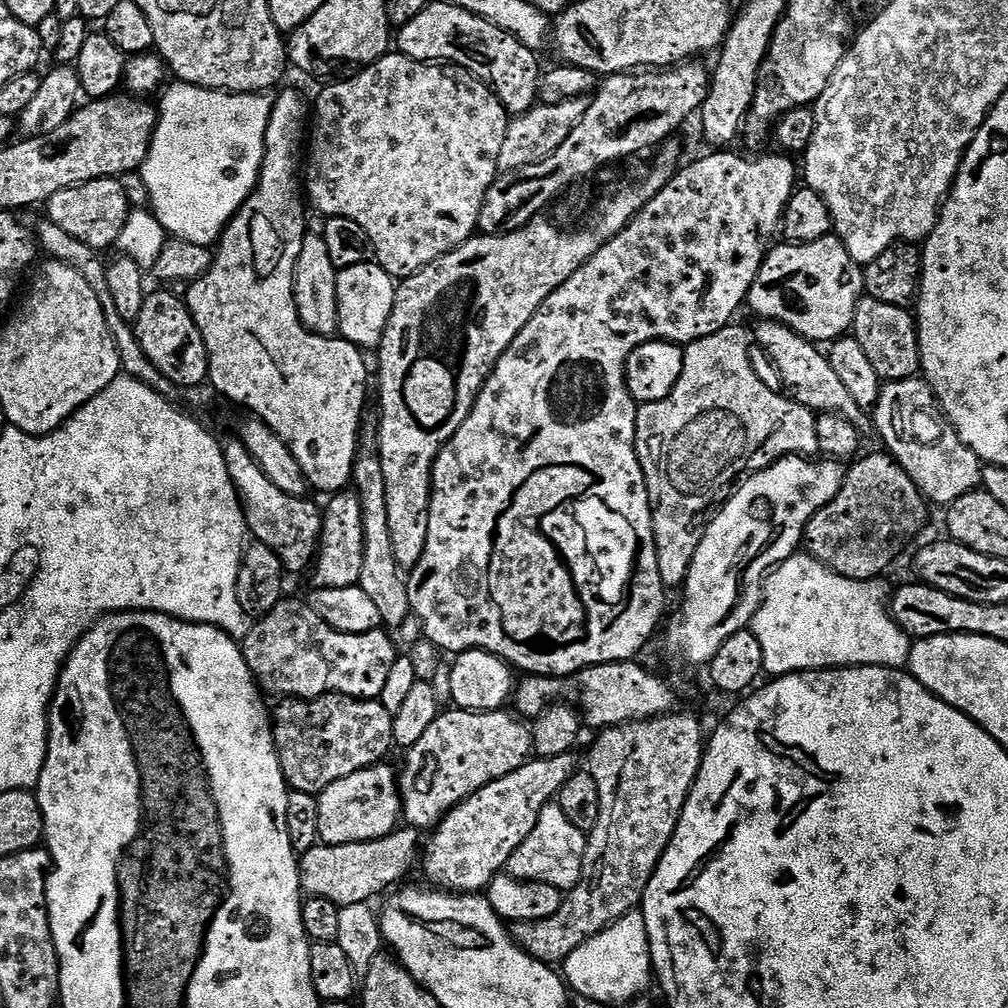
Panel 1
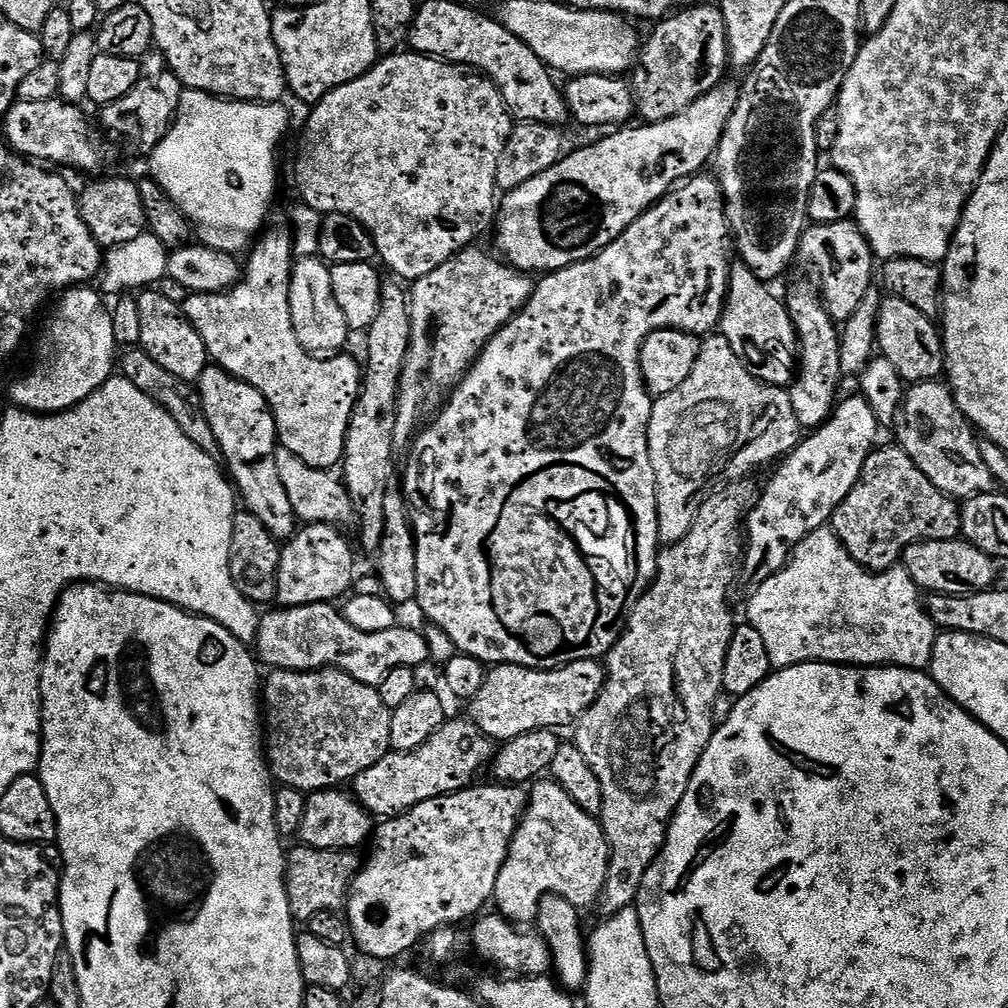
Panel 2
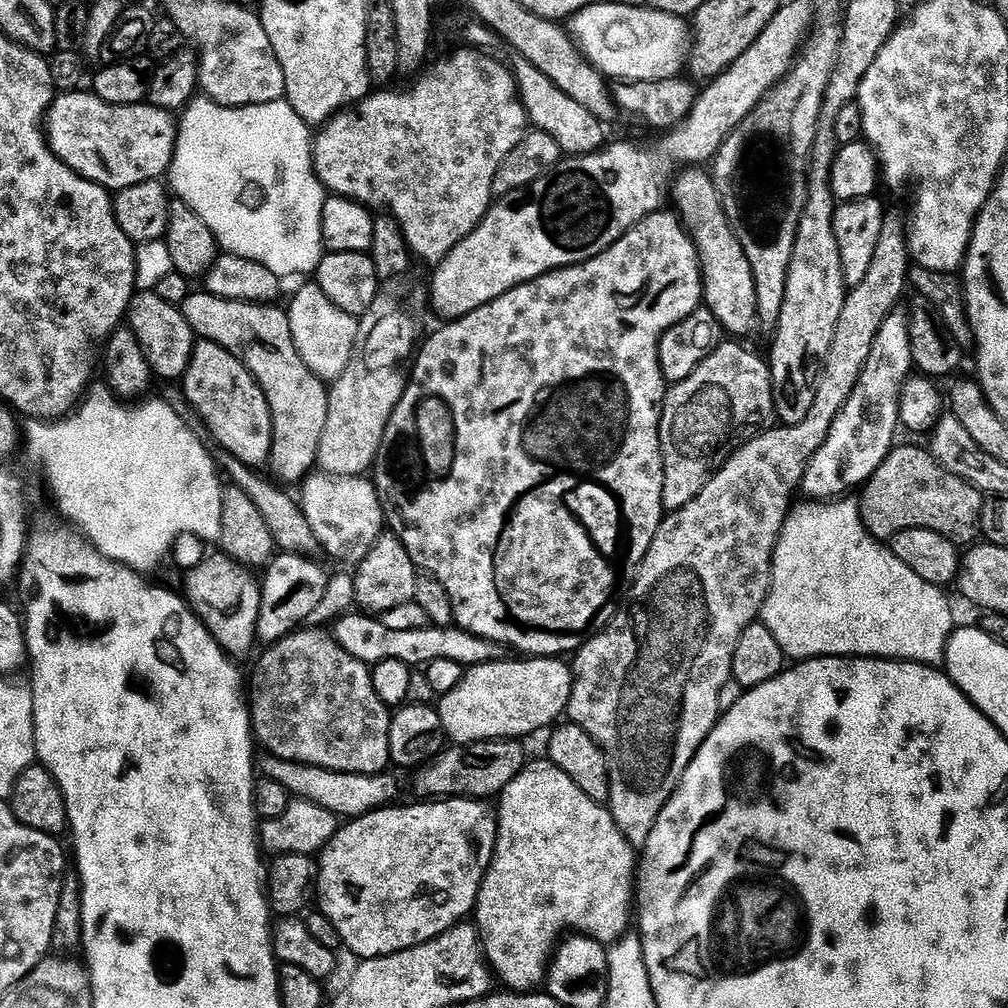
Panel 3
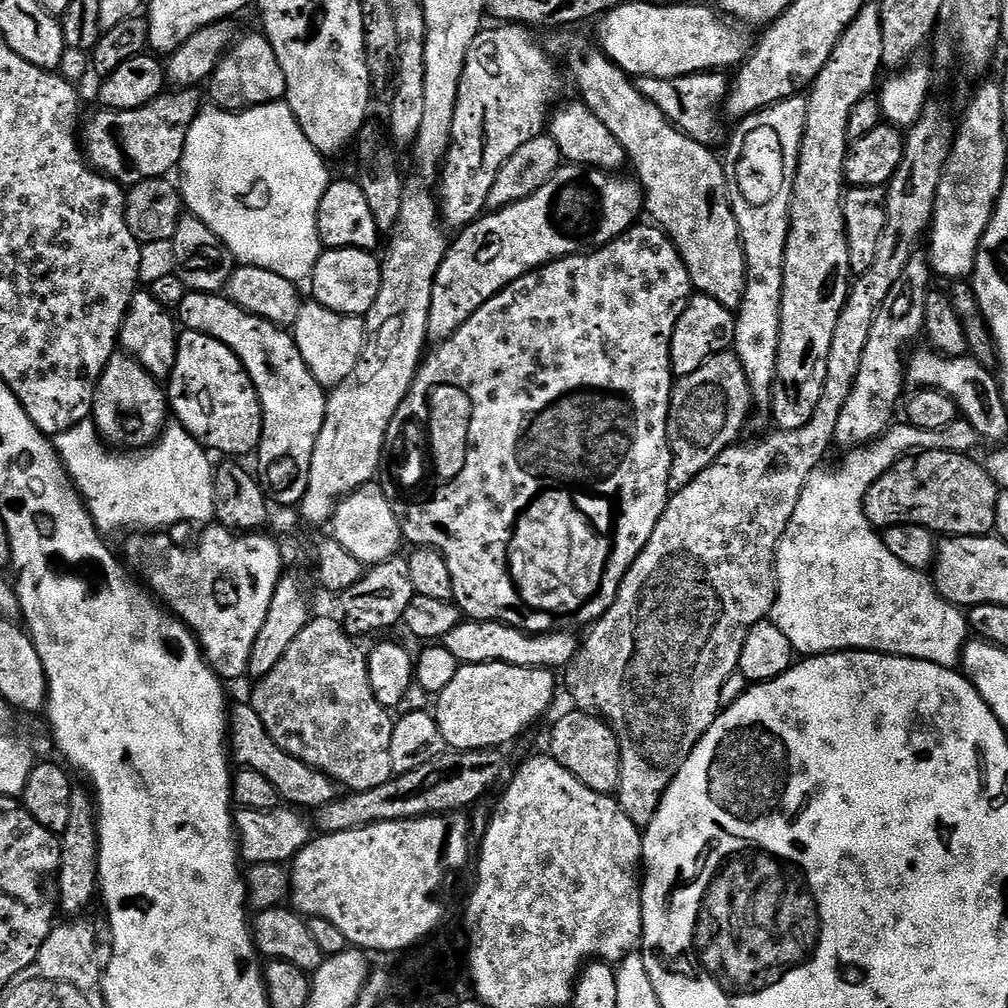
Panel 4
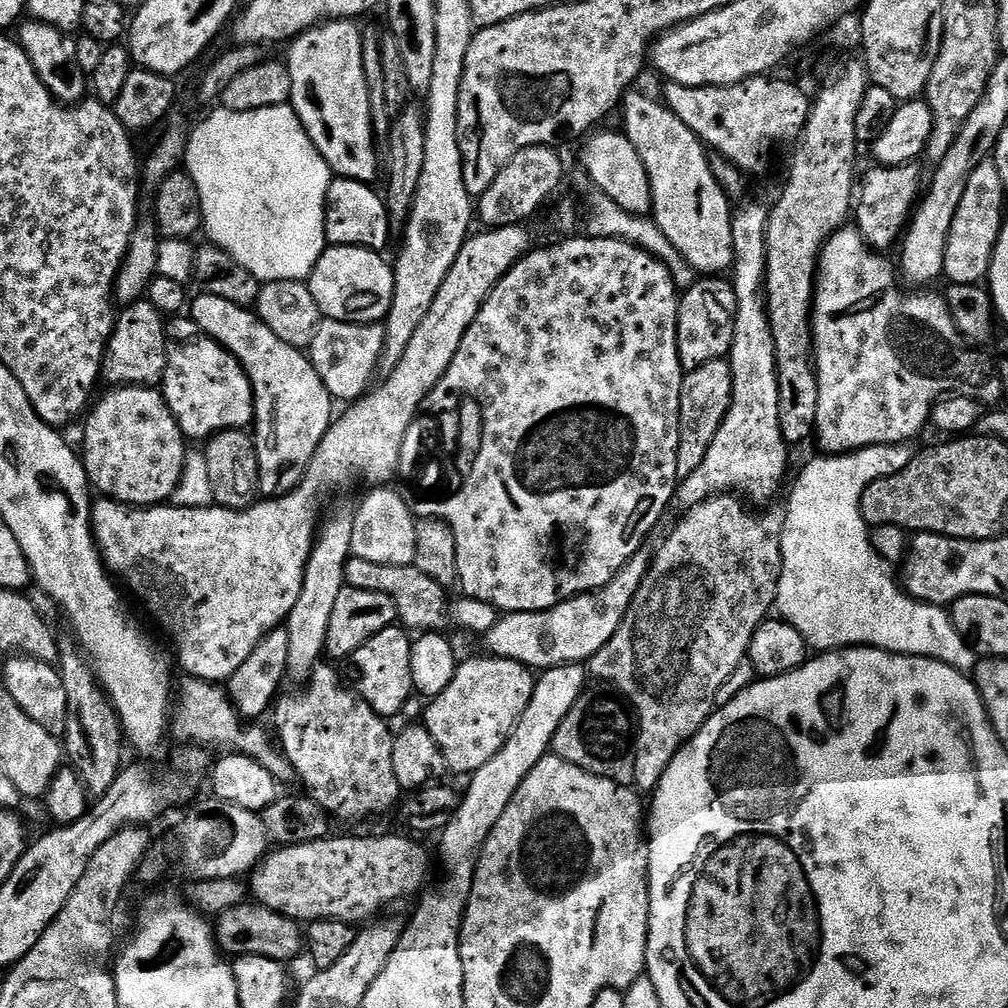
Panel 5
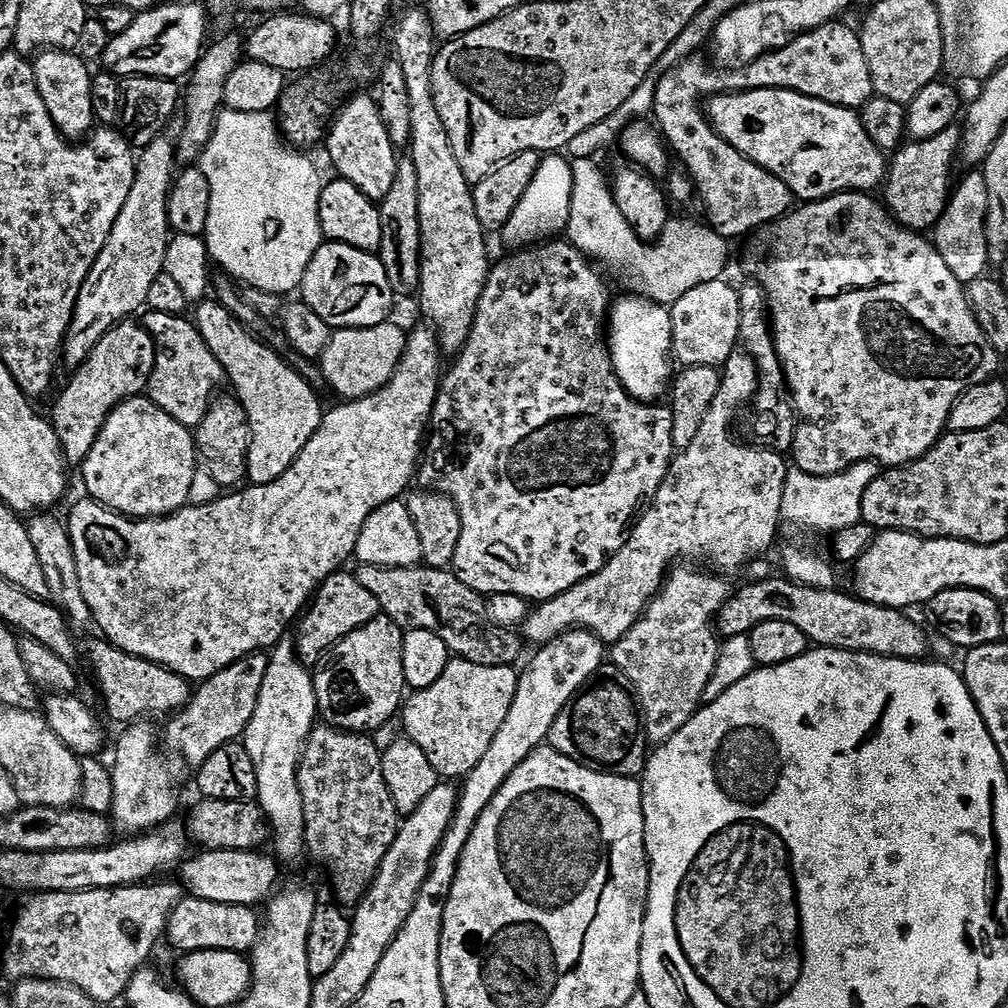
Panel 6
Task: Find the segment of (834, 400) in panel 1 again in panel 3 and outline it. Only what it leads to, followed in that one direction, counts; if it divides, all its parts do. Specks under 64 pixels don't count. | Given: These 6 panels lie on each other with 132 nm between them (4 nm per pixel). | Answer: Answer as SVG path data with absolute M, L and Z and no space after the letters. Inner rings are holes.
M696 166L681 171L671 185L670 196L671 199L676 199L675 211L684 221L689 236L696 244L696 253L700 256L700 274L704 278L703 303L712 311L714 318L718 318L718 322L724 327L725 333L729 337L744 338L740 336L750 335L755 330L756 324L758 325L754 274L750 270L750 258L746 258L746 250L742 250L742 242L738 242L730 222L726 218L726 210L722 206L720 195L711 175Z

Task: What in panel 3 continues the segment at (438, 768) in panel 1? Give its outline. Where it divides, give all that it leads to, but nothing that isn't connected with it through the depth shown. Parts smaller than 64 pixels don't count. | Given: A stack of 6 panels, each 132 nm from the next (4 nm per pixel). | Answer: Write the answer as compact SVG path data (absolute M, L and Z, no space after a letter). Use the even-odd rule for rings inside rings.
M268 756L263 761L262 772L267 779L274 782L282 782L286 790L297 800L314 802L330 810L338 818L355 818L365 816L367 812L373 812L379 808L387 808L392 800L400 792L400 784L389 774L350 774L338 770L326 770L322 766L310 766L299 764L289 760L279 760L276 756Z

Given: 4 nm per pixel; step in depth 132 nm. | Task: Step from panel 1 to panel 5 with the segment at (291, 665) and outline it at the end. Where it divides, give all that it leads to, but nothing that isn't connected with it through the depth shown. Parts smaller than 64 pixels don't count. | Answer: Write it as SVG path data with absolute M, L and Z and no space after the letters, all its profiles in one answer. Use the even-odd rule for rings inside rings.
M637 554L606 586L581 596L571 596L558 606L541 612L509 612L501 615L482 640L493 657L513 660L529 670L561 668L563 664L583 665L614 636L630 602L648 573L650 560Z

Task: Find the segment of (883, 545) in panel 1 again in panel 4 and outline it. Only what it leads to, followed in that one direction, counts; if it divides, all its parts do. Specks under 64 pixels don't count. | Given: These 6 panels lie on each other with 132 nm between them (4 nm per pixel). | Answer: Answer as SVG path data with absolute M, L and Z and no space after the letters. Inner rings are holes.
M921 452L915 456L906 456L903 460L886 470L864 499L864 513L872 527L883 530L899 524L926 526L934 534L947 538L950 536L987 536L996 527L996 483L984 471L983 463L968 454L953 452Z

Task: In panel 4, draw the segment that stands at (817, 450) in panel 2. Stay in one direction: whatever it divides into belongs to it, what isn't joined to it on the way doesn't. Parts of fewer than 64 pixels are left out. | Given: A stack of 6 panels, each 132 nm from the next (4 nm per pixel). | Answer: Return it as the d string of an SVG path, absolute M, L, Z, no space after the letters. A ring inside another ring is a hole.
M917 254L906 262L906 270L902 270L898 282L894 282L894 287L890 294L886 294L886 302L878 310L874 318L874 326L870 326L870 338L866 338L866 350L862 350L862 362L858 366L856 382L852 385L850 394L846 398L846 406L842 406L842 414L838 414L838 430L836 431L835 443L841 444L841 449L851 450L862 448L865 444L871 444L874 440L879 440L880 435L890 427L896 412L896 403L900 400L900 390L905 387L906 378L906 351L904 347L924 330L924 315L926 314L926 302L930 295L934 273L932 265L923 255Z

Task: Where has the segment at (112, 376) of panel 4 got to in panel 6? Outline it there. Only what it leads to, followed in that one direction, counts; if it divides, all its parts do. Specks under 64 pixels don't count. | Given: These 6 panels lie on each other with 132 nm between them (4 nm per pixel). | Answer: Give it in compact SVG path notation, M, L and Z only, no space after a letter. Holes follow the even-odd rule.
M147 395L135 396L133 400L122 402L110 414L110 418L106 418L106 422L102 426L102 430L98 434L98 438L91 441L88 457L84 460L84 488L89 497L102 505L109 508L111 512L119 512L122 516L131 516L137 520L151 520L157 516L171 516L173 512L185 507L190 501L190 486L194 486L194 478L198 467L198 457L196 454L196 442L193 433L186 426L182 426L178 422L174 422L174 418L170 418L170 414L166 414L166 410L162 410L153 400L148 399Z

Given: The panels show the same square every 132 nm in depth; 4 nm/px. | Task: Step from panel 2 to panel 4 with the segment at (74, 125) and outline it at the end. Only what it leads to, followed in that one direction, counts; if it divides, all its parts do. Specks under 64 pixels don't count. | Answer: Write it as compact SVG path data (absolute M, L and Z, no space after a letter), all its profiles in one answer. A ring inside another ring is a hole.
M196 88L168 90L138 110L100 110L82 128L82 148L89 165L121 186L159 180L172 174L168 172L175 173L184 157L186 134L190 134L194 118L202 111L198 93Z

